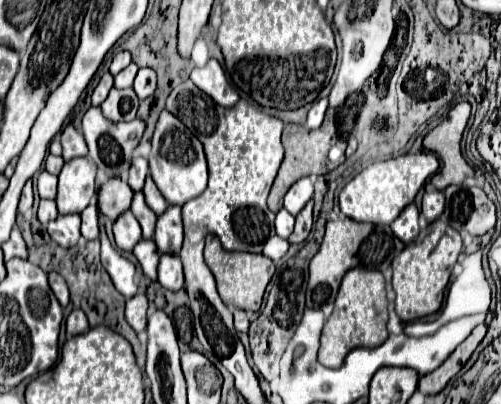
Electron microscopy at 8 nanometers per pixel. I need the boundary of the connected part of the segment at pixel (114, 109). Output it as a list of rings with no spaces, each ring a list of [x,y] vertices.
[[[112,88],[108,98],[102,102],[102,112],[108,120],[112,122],[128,122],[136,118],[136,110],[138,110],[138,96],[132,88]]]

